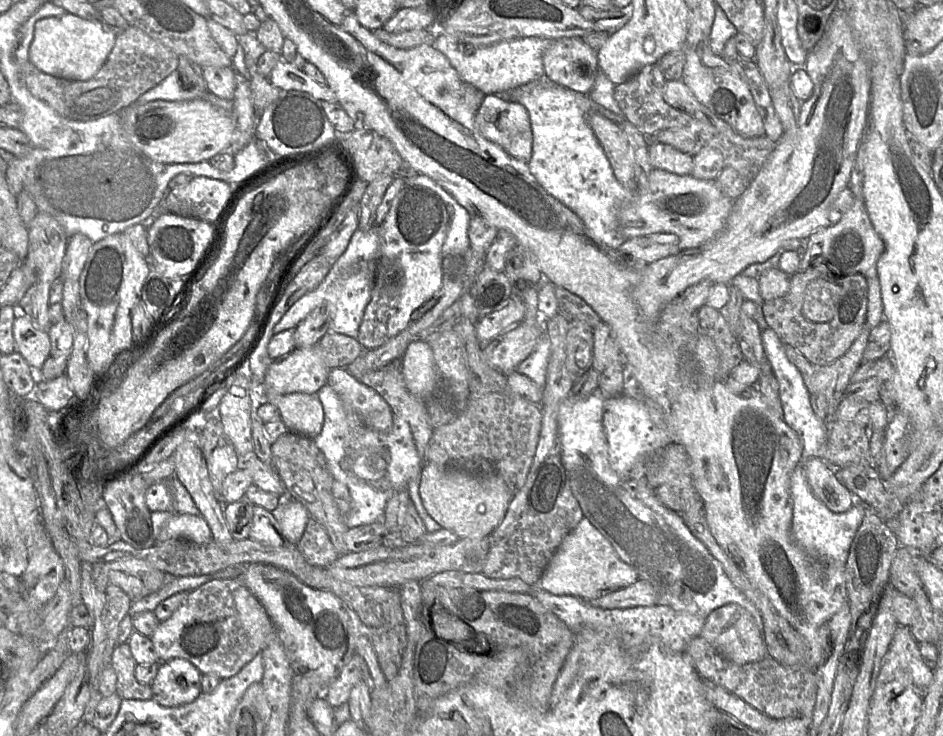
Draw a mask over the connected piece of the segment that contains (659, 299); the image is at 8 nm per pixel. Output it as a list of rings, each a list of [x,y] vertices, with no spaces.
[[[838,5],[830,15],[825,31],[820,40],[808,52],[804,69],[806,73],[811,77],[814,89],[812,95],[807,100],[801,101],[798,126],[794,129],[791,129],[783,133],[781,139],[777,142],[775,149],[763,165],[760,172],[751,181],[750,186],[743,192],[740,198],[738,198],[734,202],[733,208],[727,218],[724,230],[720,234],[715,236],[713,239],[699,247],[686,249],[676,254],[662,258],[660,260],[643,264],[642,276],[640,282],[635,286],[635,288],[632,291],[632,298],[644,317],[656,314],[658,311],[662,309],[662,307],[665,304],[679,298],[680,295],[688,287],[698,282],[709,281],[712,283],[720,282],[729,284],[737,275],[741,274],[750,265],[764,262],[771,256],[779,252],[786,241],[790,239],[808,238],[813,232],[823,227],[827,227],[831,224],[831,221],[829,219],[831,206],[835,199],[838,197],[839,193],[849,185],[852,176],[852,169],[854,168],[858,147],[862,141],[867,126],[867,117],[871,92],[871,81],[869,76],[868,65],[862,58],[857,44],[854,40],[848,15],[840,5]]]

